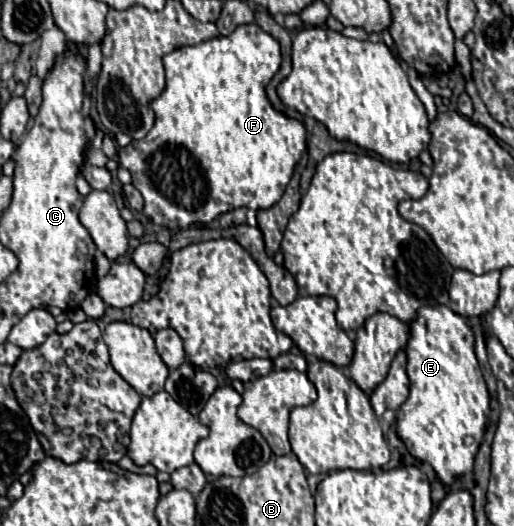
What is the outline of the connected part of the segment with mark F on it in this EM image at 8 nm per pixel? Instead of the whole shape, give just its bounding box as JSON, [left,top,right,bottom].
[118,24,306,230]

